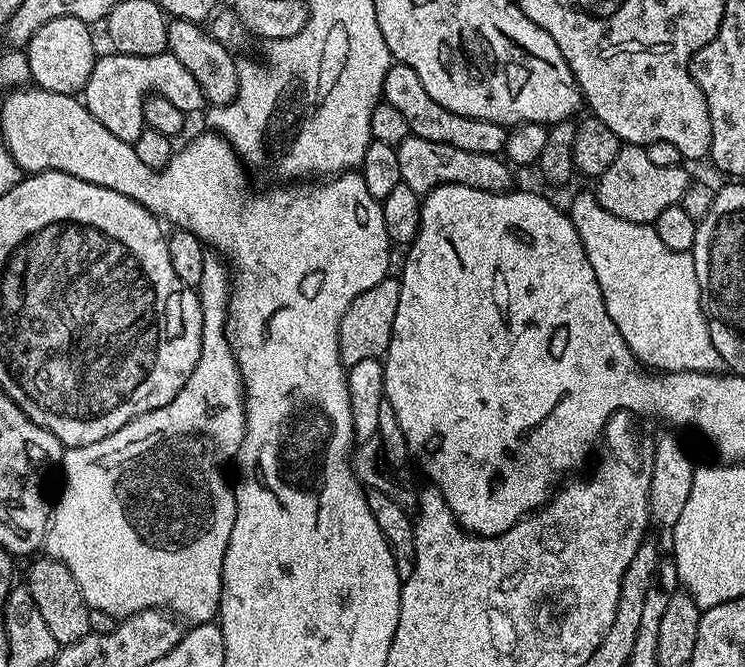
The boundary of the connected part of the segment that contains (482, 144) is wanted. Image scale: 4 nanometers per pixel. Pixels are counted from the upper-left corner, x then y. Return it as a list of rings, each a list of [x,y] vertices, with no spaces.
[[[396,62],[384,74],[384,94],[383,103],[394,106],[394,110],[402,113],[402,119],[406,122],[409,133],[418,138],[426,138],[430,142],[446,142],[446,146],[458,146],[458,150],[471,150],[473,154],[490,154],[491,156],[500,156],[506,146],[508,137],[508,128],[503,124],[492,121],[483,121],[482,118],[463,117],[462,114],[456,114],[446,107],[440,106],[438,102],[426,94],[426,86],[418,79],[418,74],[410,70],[410,66]]]

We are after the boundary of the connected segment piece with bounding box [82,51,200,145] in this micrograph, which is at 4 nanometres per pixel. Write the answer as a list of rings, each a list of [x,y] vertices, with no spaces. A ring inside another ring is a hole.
[[[113,51],[112,56],[101,55],[96,61],[94,70],[90,70],[90,78],[82,93],[85,106],[114,134],[114,138],[122,138],[122,142],[135,145],[136,140],[143,134],[144,100],[157,91],[156,83],[160,80],[160,72],[177,72],[180,75],[180,88],[188,100],[197,99],[200,87],[194,82],[194,74],[174,58],[172,52],[166,51],[153,56],[131,56]]]

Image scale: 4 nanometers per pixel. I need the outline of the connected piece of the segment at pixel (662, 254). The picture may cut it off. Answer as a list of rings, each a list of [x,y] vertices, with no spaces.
[[[591,191],[580,192],[573,198],[570,215],[574,230],[578,230],[578,238],[582,238],[586,258],[590,258],[590,266],[594,266],[594,278],[598,278],[606,310],[637,361],[649,369],[666,372],[723,373],[726,368],[724,359],[718,350],[714,350],[714,342],[710,342],[708,319],[700,305],[698,274],[694,270],[692,253],[671,252],[663,245],[662,238],[658,238],[653,225],[626,222],[626,218],[610,214]]]

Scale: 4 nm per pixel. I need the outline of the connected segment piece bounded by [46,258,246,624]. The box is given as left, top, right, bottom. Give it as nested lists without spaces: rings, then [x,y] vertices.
[[[205,259],[202,266],[202,282],[198,286],[202,306],[202,354],[198,358],[198,366],[194,366],[194,374],[186,378],[186,386],[182,386],[182,390],[178,390],[178,394],[170,402],[166,402],[166,406],[134,418],[129,424],[122,426],[122,430],[114,430],[114,434],[102,438],[102,442],[90,442],[90,446],[67,449],[62,457],[64,489],[60,492],[60,501],[57,499],[52,509],[52,518],[46,533],[47,555],[54,560],[62,561],[70,570],[70,574],[74,574],[74,582],[78,582],[89,608],[106,610],[106,614],[114,614],[118,618],[132,616],[135,612],[147,608],[159,608],[171,610],[177,617],[185,616],[192,624],[206,624],[215,621],[220,611],[222,562],[226,558],[226,546],[230,542],[230,530],[234,530],[236,517],[236,489],[233,481],[228,481],[228,464],[230,468],[235,461],[236,451],[242,446],[246,414],[244,380],[240,376],[240,367],[236,365],[226,331],[230,272],[223,259],[215,259]]]

